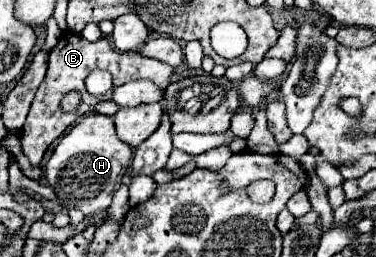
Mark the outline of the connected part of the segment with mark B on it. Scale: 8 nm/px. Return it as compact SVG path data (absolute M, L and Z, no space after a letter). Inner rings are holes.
M64 32L58 40L58 44L50 50L50 68L46 72L46 78L44 82L40 84L36 96L34 96L34 102L30 106L30 112L28 112L28 118L20 130L20 142L22 142L22 152L28 156L30 164L32 166L38 166L46 148L66 130L70 128L78 118L94 112L94 106L102 100L110 100L112 94L106 92L102 96L94 96L86 90L84 86L84 80L86 76L96 70L96 68L104 68L112 74L114 78L114 86L120 86L120 84L126 84L130 80L150 80L154 82L160 90L164 90L170 80L172 80L172 72L174 68L160 62L160 60L154 60L154 58L148 58L148 56L142 56L140 52L118 52L112 48L110 40L106 36L102 36L100 40L96 42L88 42L86 38L82 38L80 34L76 32ZM70 90L78 90L82 94L82 104L76 108L76 112L62 112L60 110L60 98L62 94L70 92Z

